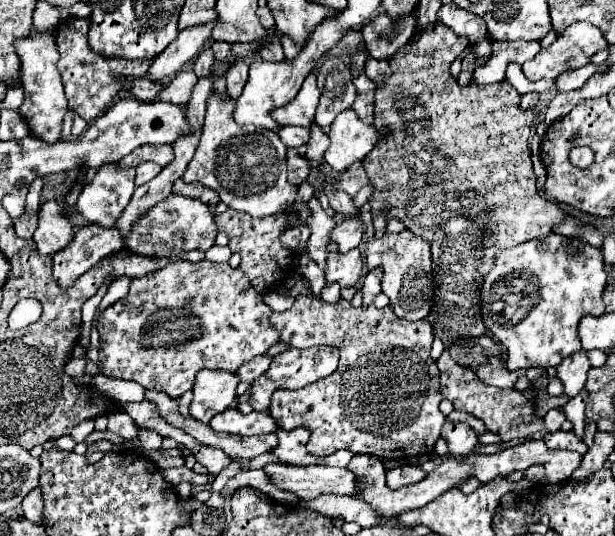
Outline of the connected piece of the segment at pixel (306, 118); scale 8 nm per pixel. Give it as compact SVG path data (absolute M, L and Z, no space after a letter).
M310 73L294 101L290 105L284 105L282 109L274 111L274 119L280 121L280 125L300 125L300 127L310 127L314 123L314 113L318 107L318 97L320 91L316 87L316 75Z

